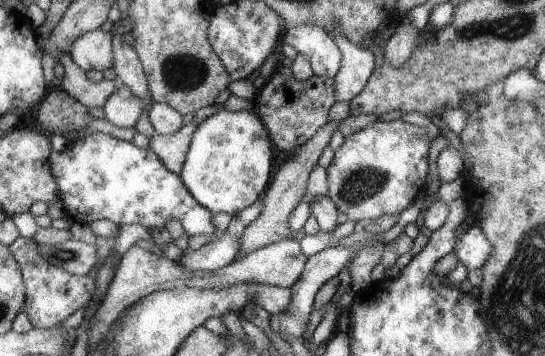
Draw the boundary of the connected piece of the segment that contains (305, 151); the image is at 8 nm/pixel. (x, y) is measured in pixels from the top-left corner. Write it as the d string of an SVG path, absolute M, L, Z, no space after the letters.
M330 120L328 124L325 124L318 132L314 133L314 136L297 148L293 152L292 158L286 160L278 172L276 172L275 180L272 181L271 188L267 190L263 198L263 209L259 216L252 221L244 230L241 235L242 244L240 244L240 252L235 260L244 258L246 254L254 252L254 250L260 250L270 244L276 244L286 240L291 233L289 228L289 218L292 211L301 203L305 198L306 188L308 188L308 179L311 170L314 170L314 166L318 164L318 158L322 154L322 150L329 145L330 138L334 131L340 126L339 120Z

